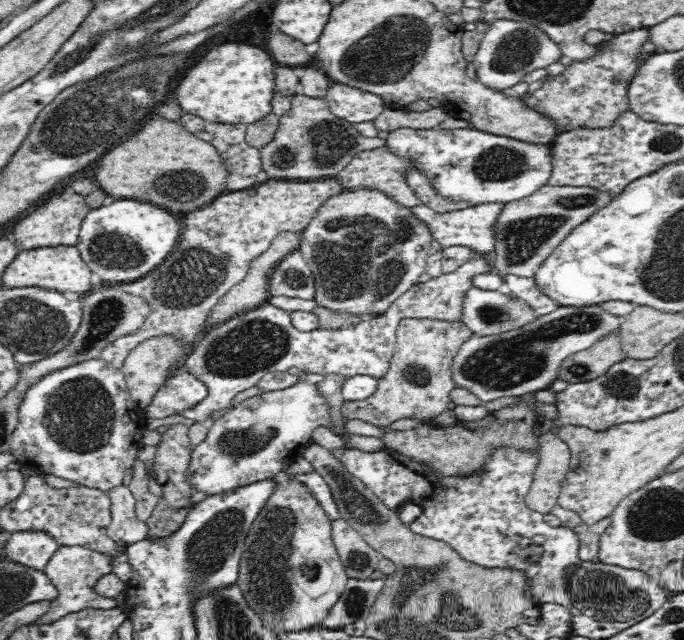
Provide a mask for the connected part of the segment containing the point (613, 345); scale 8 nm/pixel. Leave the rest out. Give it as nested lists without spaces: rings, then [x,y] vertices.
[[[619,332],[611,333],[590,348],[580,350],[564,358],[559,368],[558,379],[568,384],[588,382],[602,376],[617,362],[625,359]]]

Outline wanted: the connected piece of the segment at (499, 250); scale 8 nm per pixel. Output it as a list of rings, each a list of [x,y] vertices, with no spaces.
[[[542,186],[534,194],[519,201],[504,203],[500,216],[494,224],[499,233],[494,256],[496,270],[500,275],[534,277],[536,268],[578,226],[596,211],[608,206],[616,194],[590,186]]]

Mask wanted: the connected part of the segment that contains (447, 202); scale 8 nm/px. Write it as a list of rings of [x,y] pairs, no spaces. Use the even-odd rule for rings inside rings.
[[[418,170],[406,172],[406,184],[414,191],[416,198],[420,199],[420,204],[424,204],[436,212],[452,212],[469,207],[464,204],[464,201],[454,201],[454,199],[448,199],[438,194],[434,185],[430,183],[430,179]]]

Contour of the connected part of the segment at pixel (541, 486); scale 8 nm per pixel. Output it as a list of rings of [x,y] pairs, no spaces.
[[[558,429],[546,431],[539,437],[539,464],[524,503],[531,510],[546,514],[557,503],[565,476],[570,470],[571,452],[568,443],[558,438]]]

